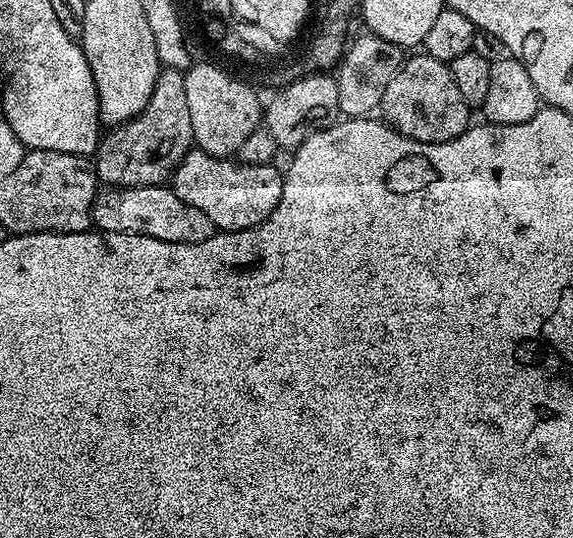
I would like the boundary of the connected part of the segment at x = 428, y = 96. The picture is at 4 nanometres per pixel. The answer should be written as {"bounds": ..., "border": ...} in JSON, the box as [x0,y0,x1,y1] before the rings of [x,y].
{"bounds":[381,54,472,144],"border":[[[426,54],[402,61],[402,67],[385,89],[381,116],[396,132],[423,144],[440,144],[457,138],[472,123],[472,109],[461,98],[457,82],[444,61]]]}

